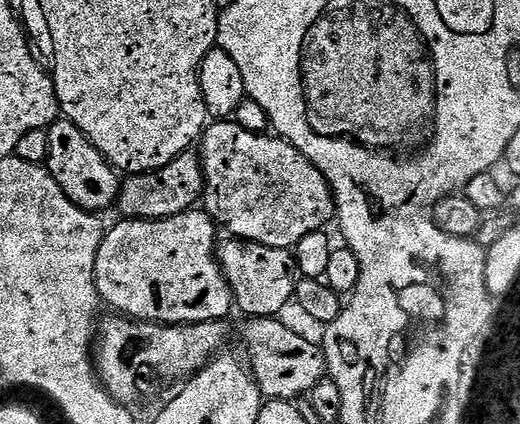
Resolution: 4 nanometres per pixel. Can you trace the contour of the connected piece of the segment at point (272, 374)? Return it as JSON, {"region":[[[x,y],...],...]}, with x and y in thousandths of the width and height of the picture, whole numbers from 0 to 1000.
{"region":[[[488,748],[469,776],[469,804],[477,811],[475,858],[508,941],[567,948],[592,932],[600,915],[627,889],[627,863],[617,816],[590,804],[531,748]]]}

